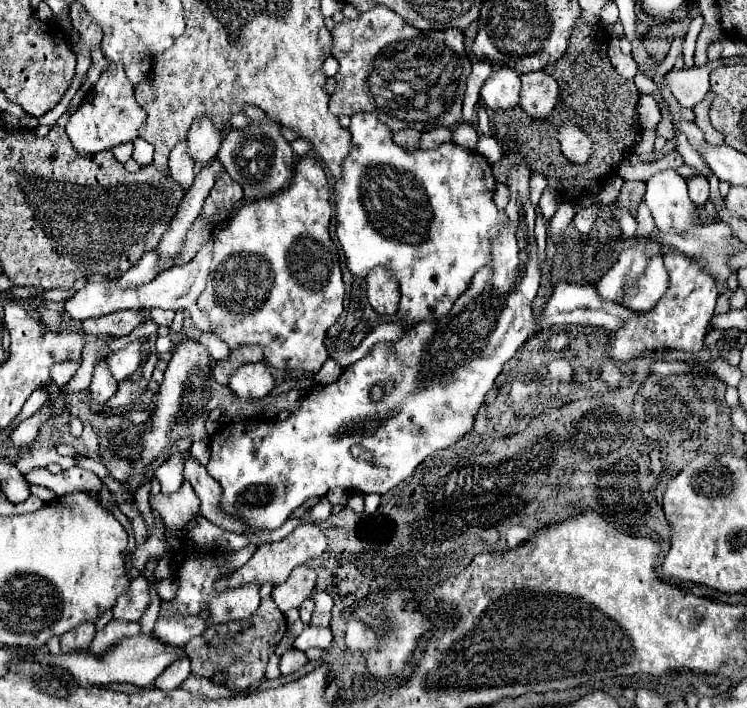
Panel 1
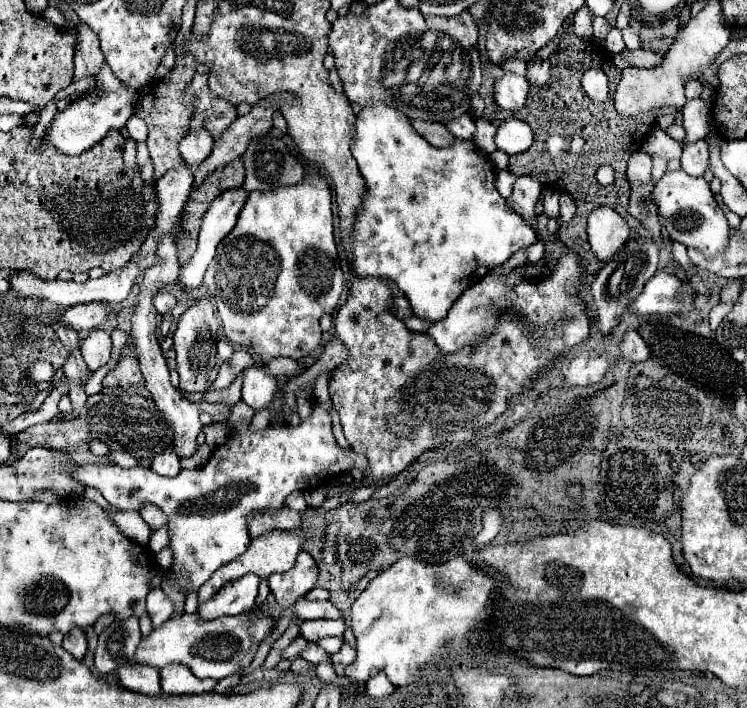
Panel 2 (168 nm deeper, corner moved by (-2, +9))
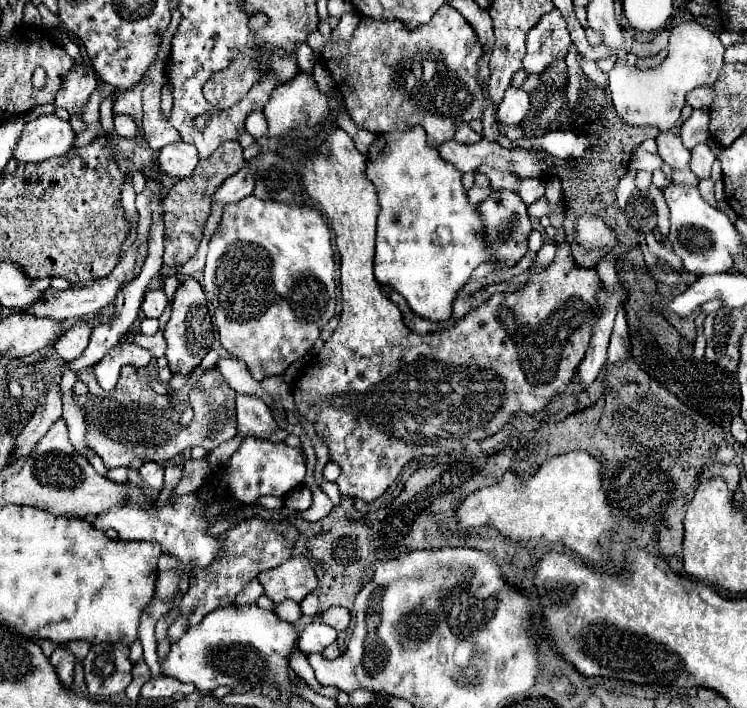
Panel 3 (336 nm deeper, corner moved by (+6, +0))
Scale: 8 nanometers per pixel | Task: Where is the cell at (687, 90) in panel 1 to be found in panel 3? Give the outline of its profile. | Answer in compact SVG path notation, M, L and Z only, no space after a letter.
M698 86L696 90L692 90L686 98L686 102L692 106L692 108L704 108L704 104L712 104L712 98L714 98L714 86Z

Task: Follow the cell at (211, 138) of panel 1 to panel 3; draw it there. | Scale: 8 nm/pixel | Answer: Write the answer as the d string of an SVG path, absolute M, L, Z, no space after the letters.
M174 142L158 152L160 172L170 178L186 178L198 164L198 150L186 142Z

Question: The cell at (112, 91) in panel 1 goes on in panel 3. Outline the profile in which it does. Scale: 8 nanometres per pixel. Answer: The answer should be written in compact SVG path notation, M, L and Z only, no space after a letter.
M56 114L40 116L24 126L12 158L18 164L42 162L52 156L66 154L72 148L72 142L72 126L68 126L66 120L60 120Z

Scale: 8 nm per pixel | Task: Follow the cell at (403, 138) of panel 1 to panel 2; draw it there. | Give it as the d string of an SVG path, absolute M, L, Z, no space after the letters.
M412 119L410 123L412 123L414 131L434 147L448 147L454 141L454 137L448 133L444 123L430 123L424 119Z

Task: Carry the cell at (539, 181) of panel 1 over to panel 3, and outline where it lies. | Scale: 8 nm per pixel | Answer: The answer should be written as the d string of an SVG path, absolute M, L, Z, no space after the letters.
M492 190L490 196L480 202L478 214L484 220L484 242L492 248L490 262L496 266L496 272L516 266L520 258L528 252L528 236L532 232L532 224L522 198L510 190Z

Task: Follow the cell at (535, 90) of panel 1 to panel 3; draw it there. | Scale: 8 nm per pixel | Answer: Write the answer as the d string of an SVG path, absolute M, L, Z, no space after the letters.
M558 8L544 14L536 26L526 34L526 56L524 70L528 74L540 74L548 68L556 58L564 58L570 48L570 32L566 28L566 20Z

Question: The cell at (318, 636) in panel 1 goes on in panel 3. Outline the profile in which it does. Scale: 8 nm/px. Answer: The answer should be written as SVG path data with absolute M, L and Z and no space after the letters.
M314 620L300 632L298 646L304 654L314 654L314 652L322 652L334 640L336 640L336 630L320 620Z

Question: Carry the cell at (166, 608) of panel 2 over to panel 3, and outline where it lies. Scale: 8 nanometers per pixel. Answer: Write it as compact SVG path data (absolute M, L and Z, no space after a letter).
M142 612L140 618L140 642L144 648L144 660L150 666L150 678L158 678L160 672L160 662L156 656L156 640L154 640L154 624L156 620L152 620L152 616L148 612Z

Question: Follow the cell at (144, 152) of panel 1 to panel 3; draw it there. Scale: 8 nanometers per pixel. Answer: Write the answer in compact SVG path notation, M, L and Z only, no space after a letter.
M124 114L114 116L114 128L116 128L116 134L122 138L134 138L138 134L138 126L134 124L134 120Z

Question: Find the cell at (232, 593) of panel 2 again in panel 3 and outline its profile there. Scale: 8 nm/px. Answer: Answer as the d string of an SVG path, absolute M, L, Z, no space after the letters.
M252 580L244 586L244 590L238 594L236 598L236 604L250 604L250 602L256 602L260 596L264 594L264 588L258 580Z

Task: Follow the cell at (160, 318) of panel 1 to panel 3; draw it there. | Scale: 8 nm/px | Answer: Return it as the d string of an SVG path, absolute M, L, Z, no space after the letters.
M162 288L148 290L144 296L144 302L142 302L142 314L148 318L160 318L166 304L168 304L168 298L166 298Z

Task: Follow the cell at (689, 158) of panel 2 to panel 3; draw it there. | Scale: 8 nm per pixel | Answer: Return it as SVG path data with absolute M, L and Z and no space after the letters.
M694 110L692 116L682 122L682 126L680 126L680 138L682 138L682 142L684 142L684 146L688 150L692 150L696 144L706 142L710 138L708 124L710 124L708 110Z

